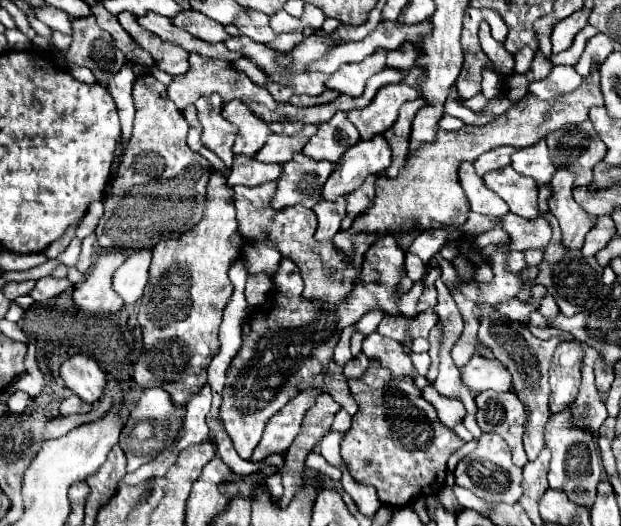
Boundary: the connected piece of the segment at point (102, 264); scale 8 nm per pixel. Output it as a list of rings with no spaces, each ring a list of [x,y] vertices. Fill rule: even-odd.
[[[105,252],[97,258],[89,276],[75,288],[75,304],[91,314],[111,314],[123,306],[123,300],[111,288],[113,272],[125,262],[121,252]]]

